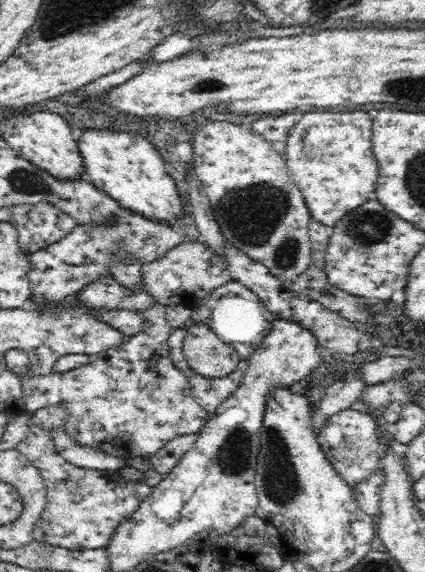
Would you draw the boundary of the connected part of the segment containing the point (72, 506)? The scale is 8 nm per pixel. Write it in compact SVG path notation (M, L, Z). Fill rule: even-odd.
M40 410L36 416L30 414L31 423L29 430L22 442L17 445L17 449L38 468L44 482L47 486L47 502L41 517L34 526L32 535L34 538L41 542L42 546L54 545L63 546L68 549L96 549L107 548L111 538L114 536L117 526L121 524L125 518L132 516L134 510L138 505L150 496L153 488L148 486L143 481L130 481L120 478L117 471L111 473L100 469L80 468L68 462L62 455L55 449L54 439L50 435L48 428L40 428L42 426L42 418L48 416L46 410Z

